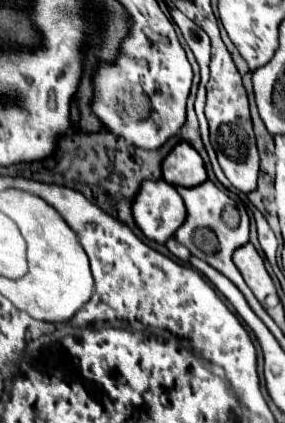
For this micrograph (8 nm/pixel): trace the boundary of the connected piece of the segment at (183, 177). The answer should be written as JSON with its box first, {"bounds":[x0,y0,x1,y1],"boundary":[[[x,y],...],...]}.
{"bounds":[163,143,207,187],"boundary":[[[177,143],[163,161],[163,179],[171,185],[197,187],[207,179],[201,155],[189,143]]]}

